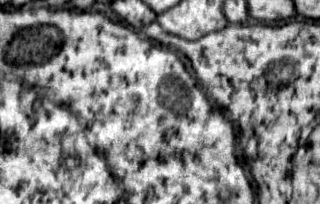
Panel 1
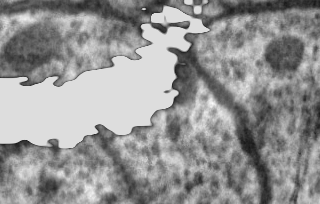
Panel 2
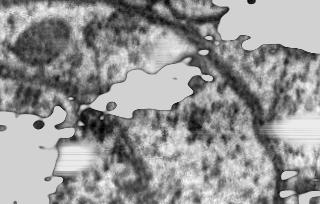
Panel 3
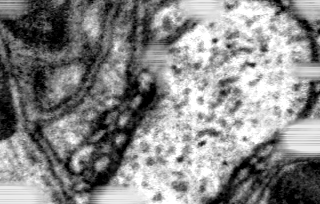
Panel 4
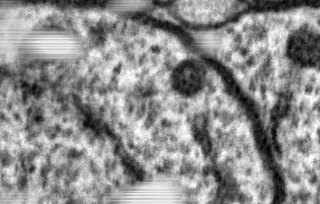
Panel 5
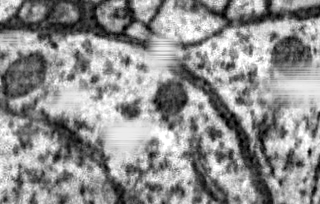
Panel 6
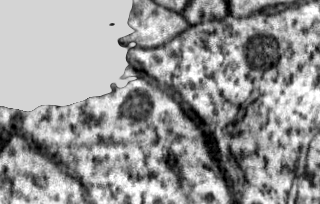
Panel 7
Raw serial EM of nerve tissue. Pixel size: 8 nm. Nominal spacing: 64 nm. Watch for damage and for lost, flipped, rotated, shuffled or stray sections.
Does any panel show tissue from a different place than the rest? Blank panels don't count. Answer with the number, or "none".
4

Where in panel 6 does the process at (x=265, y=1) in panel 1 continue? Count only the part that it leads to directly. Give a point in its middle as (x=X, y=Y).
(x=244, y=6)

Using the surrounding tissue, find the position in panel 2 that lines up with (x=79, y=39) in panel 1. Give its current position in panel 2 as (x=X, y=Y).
(x=83, y=33)

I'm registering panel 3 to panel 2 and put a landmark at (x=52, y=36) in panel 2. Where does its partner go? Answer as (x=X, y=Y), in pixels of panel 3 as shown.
(x=70, y=25)

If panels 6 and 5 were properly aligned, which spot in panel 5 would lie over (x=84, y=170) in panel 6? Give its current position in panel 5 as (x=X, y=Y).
(x=95, y=148)

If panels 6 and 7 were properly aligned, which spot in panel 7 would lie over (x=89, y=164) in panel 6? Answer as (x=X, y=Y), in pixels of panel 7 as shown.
(x=62, y=169)

